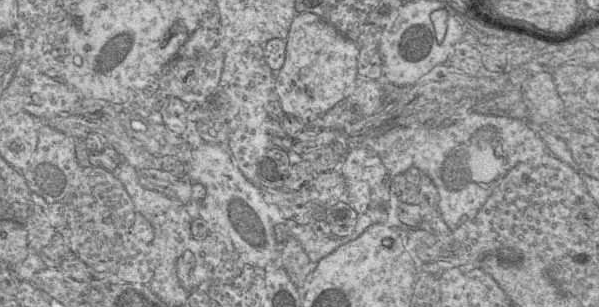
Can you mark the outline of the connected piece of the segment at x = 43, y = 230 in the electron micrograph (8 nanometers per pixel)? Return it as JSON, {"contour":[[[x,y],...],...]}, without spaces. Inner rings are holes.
{"contour":[[[31,193],[30,213],[24,226],[30,251],[39,253],[51,244],[56,229],[50,222],[50,204],[36,193]]]}

